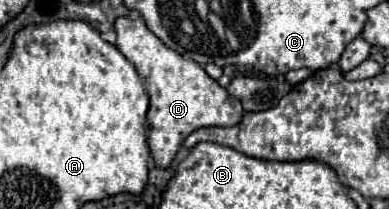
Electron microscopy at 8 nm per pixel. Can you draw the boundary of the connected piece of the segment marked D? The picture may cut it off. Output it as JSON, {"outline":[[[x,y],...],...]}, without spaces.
{"outline":[[[120,16],[114,22],[118,50],[136,66],[150,96],[146,114],[148,146],[156,166],[168,168],[184,138],[198,128],[206,126],[236,126],[242,120],[242,104],[230,96],[216,80],[212,80],[200,64],[170,50],[154,36],[142,18]]]}

